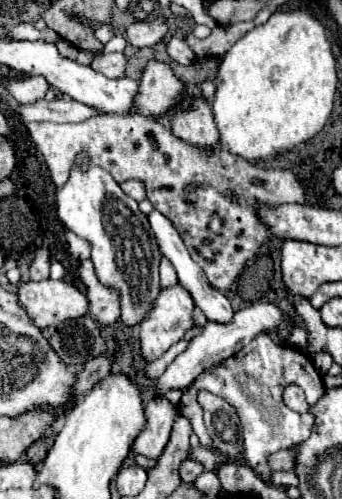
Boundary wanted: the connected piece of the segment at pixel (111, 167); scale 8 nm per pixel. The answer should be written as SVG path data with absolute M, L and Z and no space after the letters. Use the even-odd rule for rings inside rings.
M105 114L79 124L29 122L27 130L55 186L67 182L79 150L87 150L91 160L107 168L119 182L129 178L141 180L147 188L149 202L171 220L191 258L203 268L211 286L219 290L227 290L235 282L243 264L259 252L267 238L267 228L255 214L257 204L303 204L307 200L307 184L299 174L251 164L231 154L227 148L205 152L175 138L155 118ZM227 192L235 192L235 198L227 198Z

